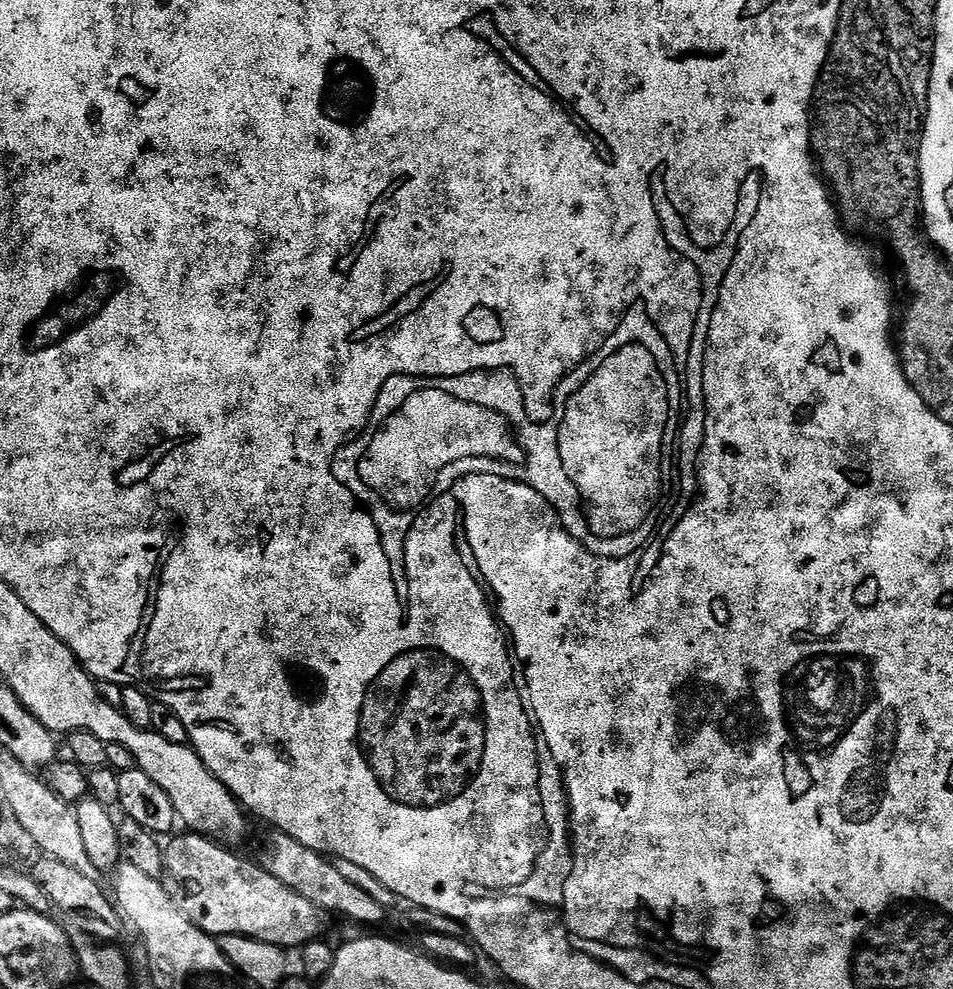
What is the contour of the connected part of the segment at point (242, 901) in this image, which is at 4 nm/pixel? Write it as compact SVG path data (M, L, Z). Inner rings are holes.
M199 834L180 836L166 848L166 872L184 887L182 907L188 916L206 934L217 938L222 936L245 936L258 942L273 944L285 950L299 949L321 939L326 913L314 902L306 902L302 894L294 894L290 886L282 886L274 874L270 874L259 863L247 860L244 856L235 856L231 847Z

